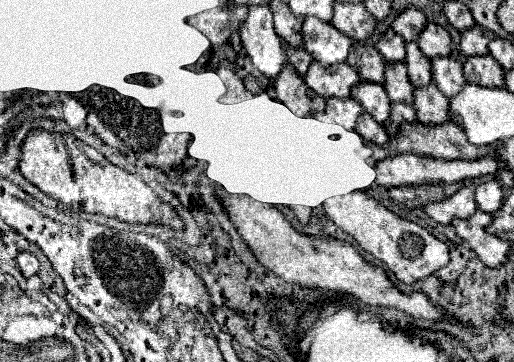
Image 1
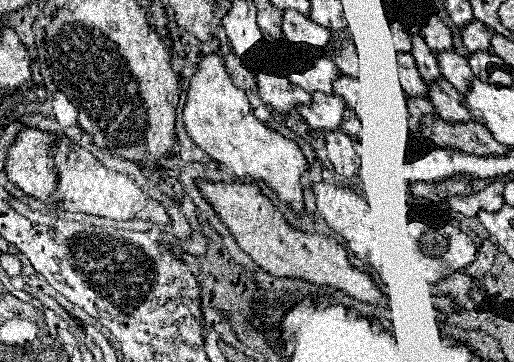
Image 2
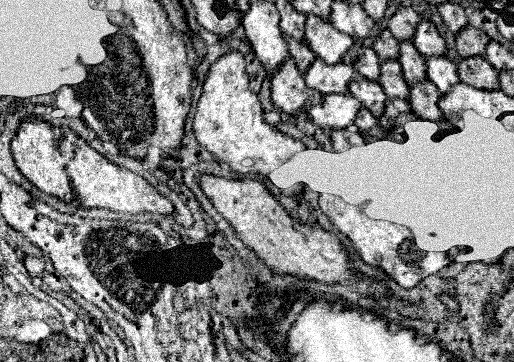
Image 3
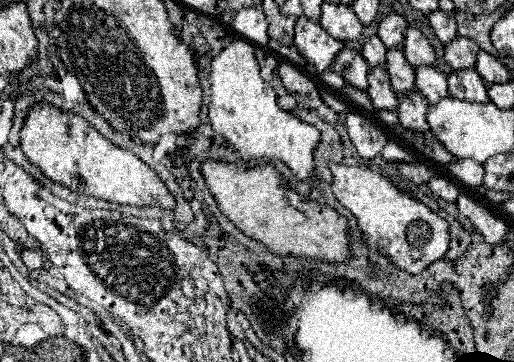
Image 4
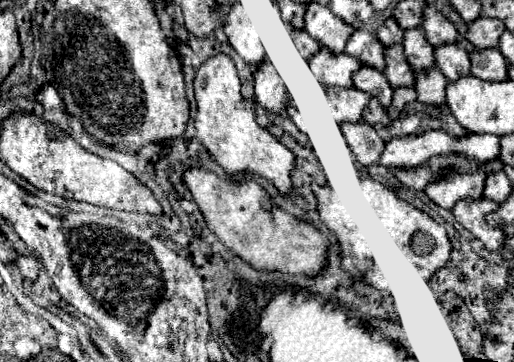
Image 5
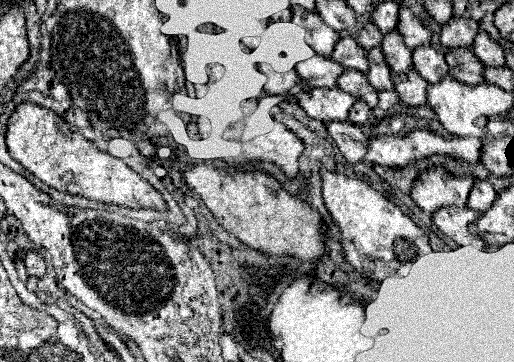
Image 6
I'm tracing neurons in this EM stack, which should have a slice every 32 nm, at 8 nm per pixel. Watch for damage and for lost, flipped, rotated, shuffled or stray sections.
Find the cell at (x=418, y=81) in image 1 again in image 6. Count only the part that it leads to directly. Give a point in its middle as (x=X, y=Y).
(x=399, y=58)

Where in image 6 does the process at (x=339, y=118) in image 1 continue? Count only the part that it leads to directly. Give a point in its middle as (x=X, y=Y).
(x=329, y=105)

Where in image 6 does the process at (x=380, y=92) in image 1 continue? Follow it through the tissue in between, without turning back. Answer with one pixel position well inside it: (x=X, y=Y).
(x=353, y=82)

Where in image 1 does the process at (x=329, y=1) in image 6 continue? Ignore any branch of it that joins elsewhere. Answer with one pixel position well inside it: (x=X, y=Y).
(x=351, y=18)

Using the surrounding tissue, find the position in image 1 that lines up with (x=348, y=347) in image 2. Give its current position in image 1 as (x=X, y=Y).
(x=363, y=348)

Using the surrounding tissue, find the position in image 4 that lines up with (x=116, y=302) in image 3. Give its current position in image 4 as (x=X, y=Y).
(x=119, y=298)

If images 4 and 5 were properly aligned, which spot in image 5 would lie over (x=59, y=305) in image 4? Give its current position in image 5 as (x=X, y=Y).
(x=51, y=317)

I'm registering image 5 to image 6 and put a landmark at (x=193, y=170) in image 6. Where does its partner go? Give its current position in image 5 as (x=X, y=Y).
(x=189, y=169)

